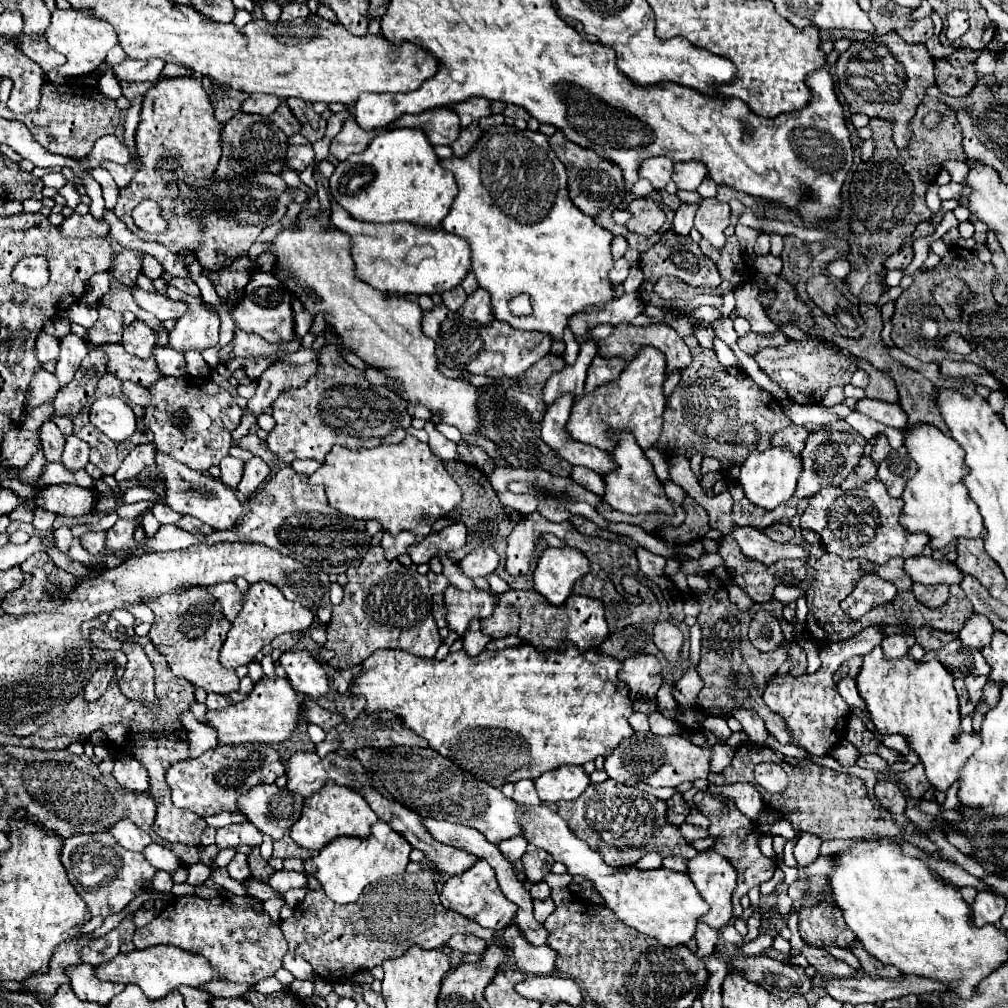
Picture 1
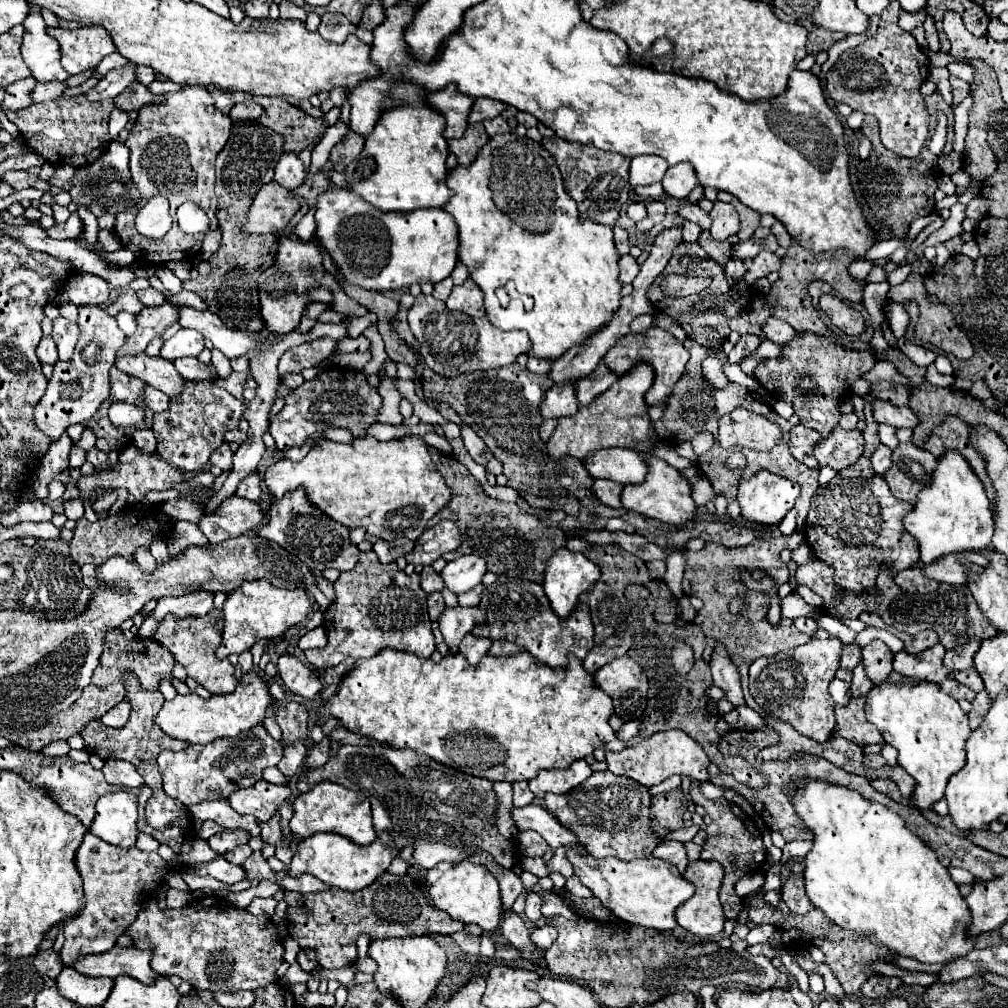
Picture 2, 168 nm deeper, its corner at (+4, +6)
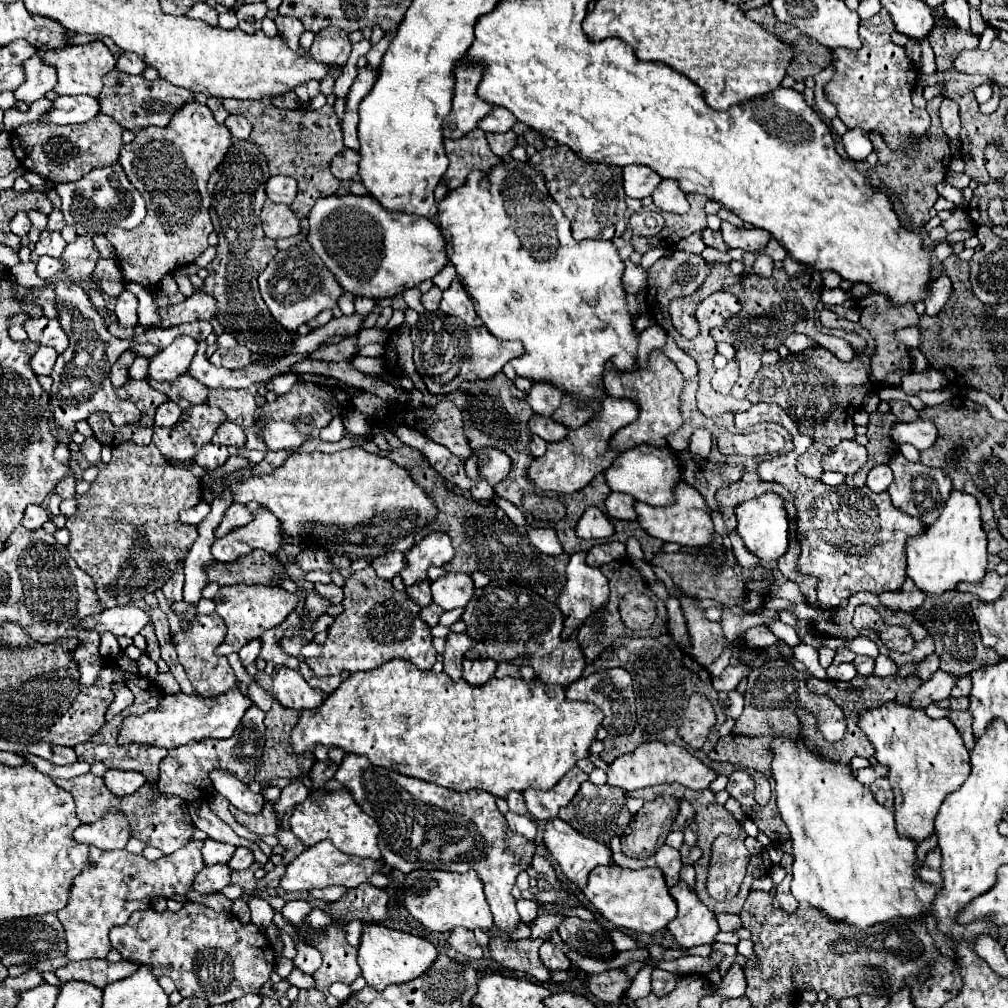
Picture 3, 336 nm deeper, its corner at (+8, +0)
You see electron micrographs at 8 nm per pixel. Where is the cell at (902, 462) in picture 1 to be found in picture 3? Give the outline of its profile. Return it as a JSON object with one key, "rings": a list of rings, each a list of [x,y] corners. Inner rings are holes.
{"rings":[[[896,454],[888,466],[894,472],[894,482],[888,488],[892,504],[902,512],[920,518],[924,524],[932,524],[938,518],[938,512],[942,512],[942,504],[946,504],[946,496],[952,488],[948,474],[942,468],[928,468],[920,462],[910,462],[902,454]]]}

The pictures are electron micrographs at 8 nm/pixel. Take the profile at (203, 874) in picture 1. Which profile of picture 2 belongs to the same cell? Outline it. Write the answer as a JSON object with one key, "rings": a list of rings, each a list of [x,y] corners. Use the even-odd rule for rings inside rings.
{"rings":[[[218,856],[218,858],[210,860],[210,862],[202,862],[194,870],[196,870],[198,876],[212,876],[212,878],[224,882],[224,884],[236,884],[236,882],[246,878],[244,868],[226,862],[224,856]]]}

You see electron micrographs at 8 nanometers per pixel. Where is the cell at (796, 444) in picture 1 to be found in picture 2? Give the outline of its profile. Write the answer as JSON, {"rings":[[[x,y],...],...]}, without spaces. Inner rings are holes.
{"rings":[[[798,424],[796,428],[792,428],[790,432],[790,452],[796,460],[800,460],[802,464],[810,466],[810,468],[820,468],[818,460],[814,458],[814,446],[822,440],[822,434],[818,434],[816,430],[810,430],[802,424]]]}

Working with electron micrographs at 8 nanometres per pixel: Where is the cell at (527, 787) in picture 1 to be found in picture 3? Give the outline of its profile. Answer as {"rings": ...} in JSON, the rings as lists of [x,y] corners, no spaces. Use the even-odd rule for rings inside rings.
{"rings":[[[514,790],[514,792],[510,792],[510,794],[506,796],[506,800],[508,800],[508,806],[510,806],[510,812],[514,812],[514,814],[520,814],[520,816],[528,812],[522,792],[516,792],[516,790]]]}

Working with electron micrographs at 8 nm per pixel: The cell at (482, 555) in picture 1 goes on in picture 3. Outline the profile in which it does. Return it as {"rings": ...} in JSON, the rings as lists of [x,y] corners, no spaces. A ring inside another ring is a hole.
{"rings":[[[446,572],[432,582],[432,598],[444,610],[464,608],[474,596],[474,580],[464,572]]]}

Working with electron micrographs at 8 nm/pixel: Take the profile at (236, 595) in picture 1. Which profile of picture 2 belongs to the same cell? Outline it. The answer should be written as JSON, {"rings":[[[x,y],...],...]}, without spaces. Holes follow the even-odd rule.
{"rings":[[[198,590],[178,598],[174,596],[160,598],[156,608],[148,616],[152,616],[160,624],[166,614],[176,614],[178,618],[184,618],[184,616],[204,616],[210,610],[212,610],[212,594],[206,590]]]}

